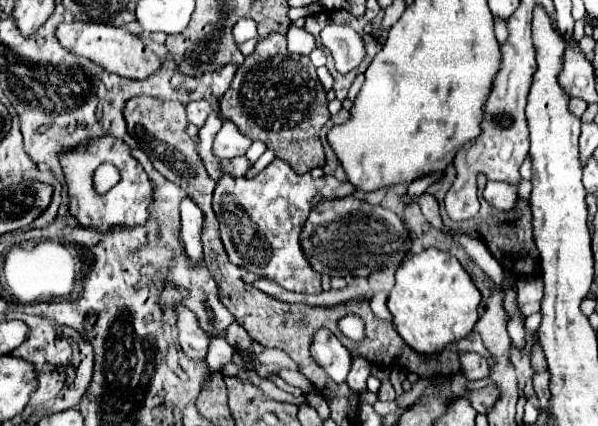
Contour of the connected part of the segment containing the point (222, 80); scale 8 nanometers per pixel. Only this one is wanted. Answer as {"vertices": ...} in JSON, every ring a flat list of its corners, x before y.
{"vertices":[[227,64,227,66,223,66,219,72,213,74,213,82,211,82,211,96,213,96,213,98,221,98,221,96,225,94,225,90,227,90,229,84,231,84,231,78,233,78,235,70,237,70,237,66]]}

